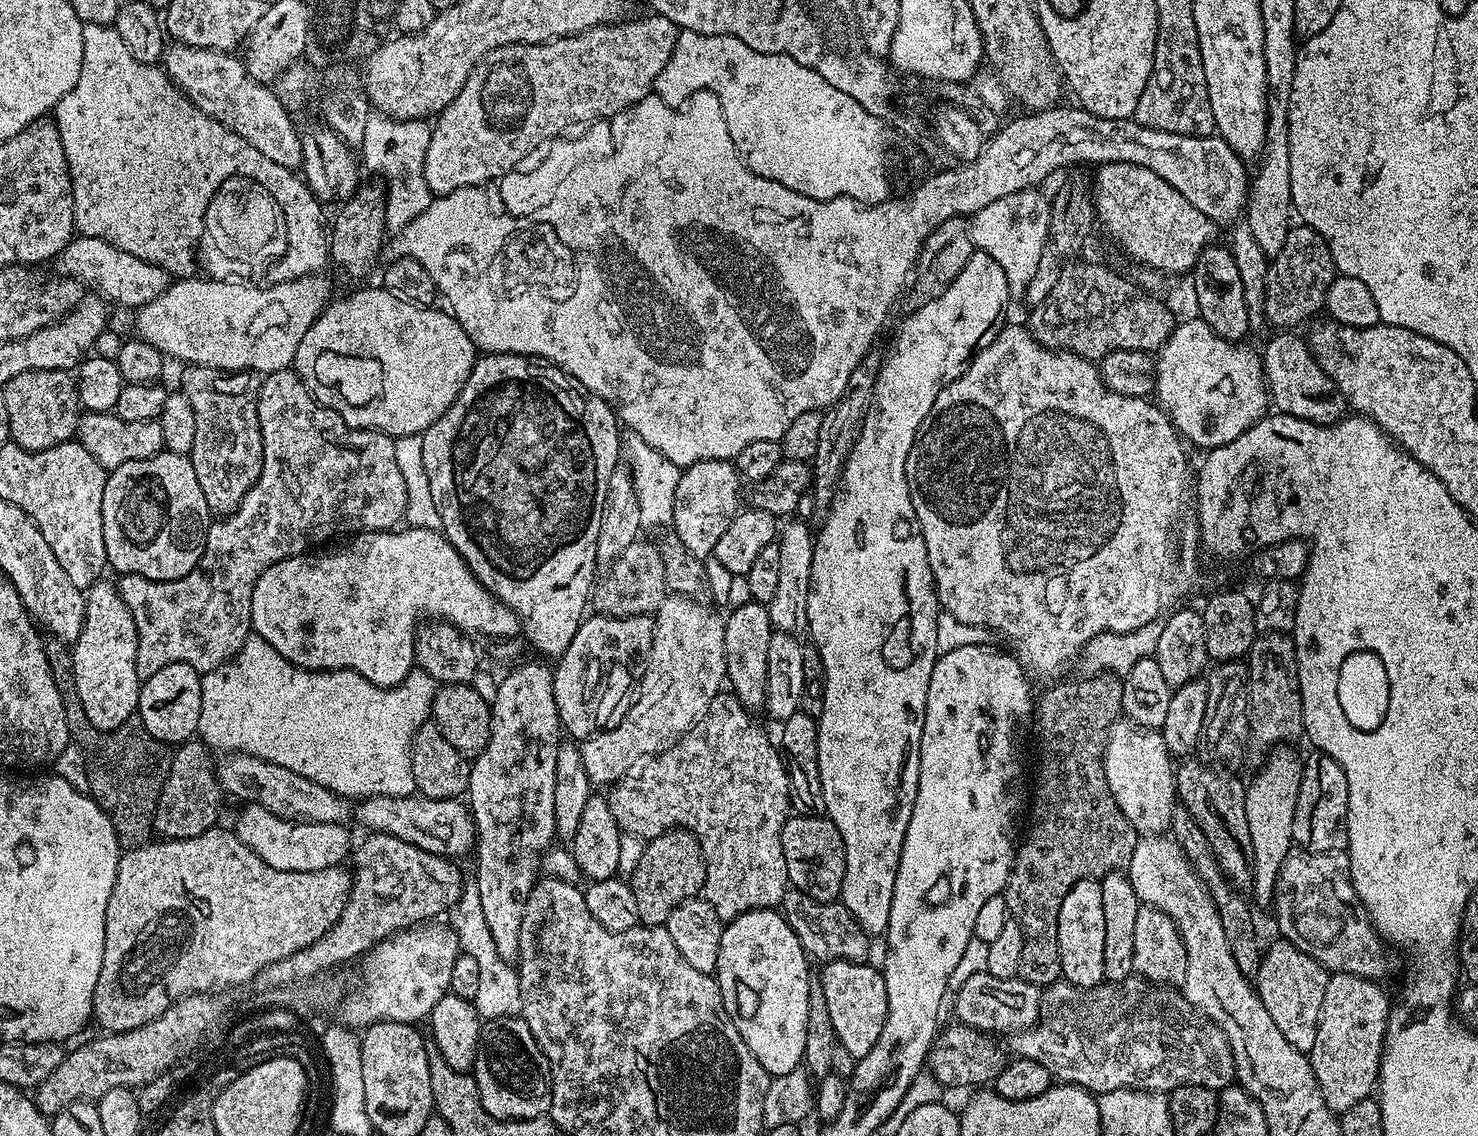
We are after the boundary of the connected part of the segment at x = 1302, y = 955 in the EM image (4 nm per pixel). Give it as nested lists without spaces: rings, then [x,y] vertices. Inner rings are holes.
[[[1276,938],[1272,945],[1263,949],[1260,972],[1254,977],[1254,987],[1262,1006],[1270,1010],[1270,1019],[1278,1031],[1302,1053],[1309,1053],[1316,1037],[1316,1020],[1322,1010],[1326,969],[1310,954],[1298,950],[1289,940]]]

